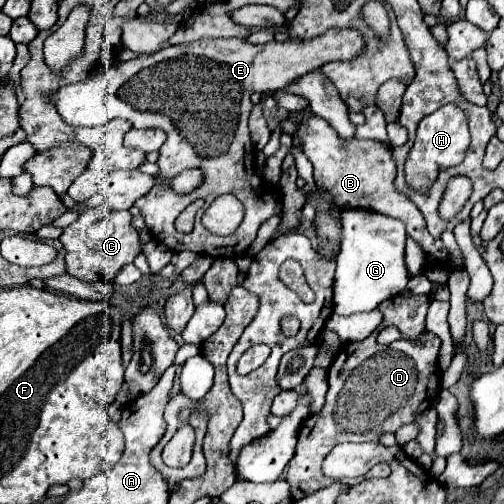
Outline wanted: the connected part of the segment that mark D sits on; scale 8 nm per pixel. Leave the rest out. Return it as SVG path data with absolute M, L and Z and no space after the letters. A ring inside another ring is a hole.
M398 293L396 297L378 305L378 311L384 315L384 319L376 333L386 325L396 325L402 333L402 339L386 347L376 343L376 333L370 333L364 341L348 341L342 345L340 353L328 369L328 393L324 409L304 421L298 433L296 455L288 463L286 481L292 487L294 499L306 497L320 487L334 483L330 477L324 477L322 461L332 451L332 447L344 443L344 433L354 433L354 437L372 435L372 441L378 443L384 433L396 433L402 425L412 423L418 413L430 409L436 403L436 399L426 399L428 381L430 377L438 375L440 349L438 335L426 331L428 305L428 295L406 297L404 293ZM416 337L422 339L422 347L412 343Z

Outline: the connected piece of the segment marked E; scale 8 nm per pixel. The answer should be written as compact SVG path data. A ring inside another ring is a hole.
M342 29L342 31L326 31L324 35L312 39L312 41L288 41L288 43L278 43L278 41L268 41L264 45L250 45L244 39L198 39L192 43L184 45L170 45L164 51L158 51L156 55L138 55L130 61L118 63L116 67L110 67L102 73L96 73L88 81L76 83L76 85L66 85L60 87L58 93L54 95L56 109L60 117L68 125L80 125L80 127L92 127L92 125L104 125L112 121L112 117L124 117L132 123L132 127L160 127L168 137L164 145L160 147L158 155L158 173L154 175L158 183L146 193L144 197L138 199L136 207L142 211L146 227L152 231L156 241L164 243L172 251L194 251L200 255L210 255L210 257L240 257L250 243L256 239L258 227L272 215L280 211L280 197L278 193L256 175L254 169L254 159L256 159L256 147L252 145L250 131L248 131L248 117L252 111L250 95L254 91L274 91L274 89L284 89L292 81L300 79L302 75L318 69L320 65L328 61L346 61L356 57L362 51L362 37L358 31L352 29ZM188 169L198 169L202 171L202 185L196 187L192 193L180 195L170 187L170 181L180 175L182 171ZM232 193L240 203L244 205L246 213L240 223L240 227L228 235L220 237L210 233L200 219L196 219L196 231L194 235L184 235L174 229L174 219L196 199L204 199L208 207L216 197Z

